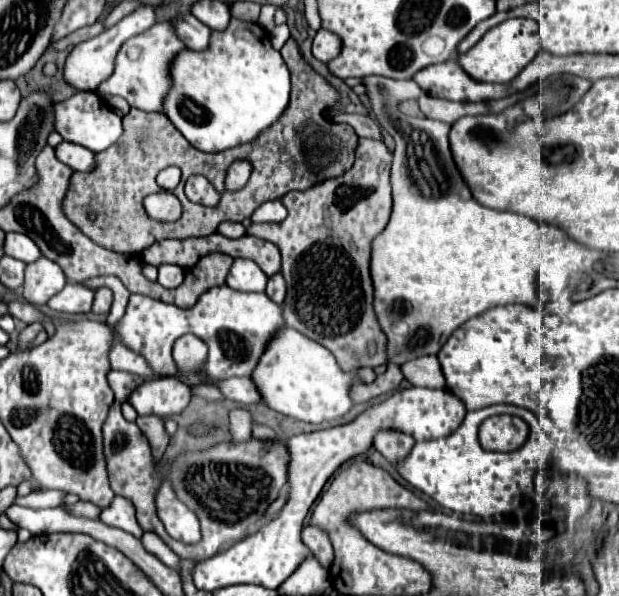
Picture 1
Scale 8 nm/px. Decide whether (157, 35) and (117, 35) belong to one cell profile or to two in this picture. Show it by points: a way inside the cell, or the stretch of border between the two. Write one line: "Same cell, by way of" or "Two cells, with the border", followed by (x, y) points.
Two cells, with the border (96, 91), (98, 86), (114, 72), (116, 58), (124, 42), (134, 36), (138, 36), (138, 34), (143, 34), (157, 23)

